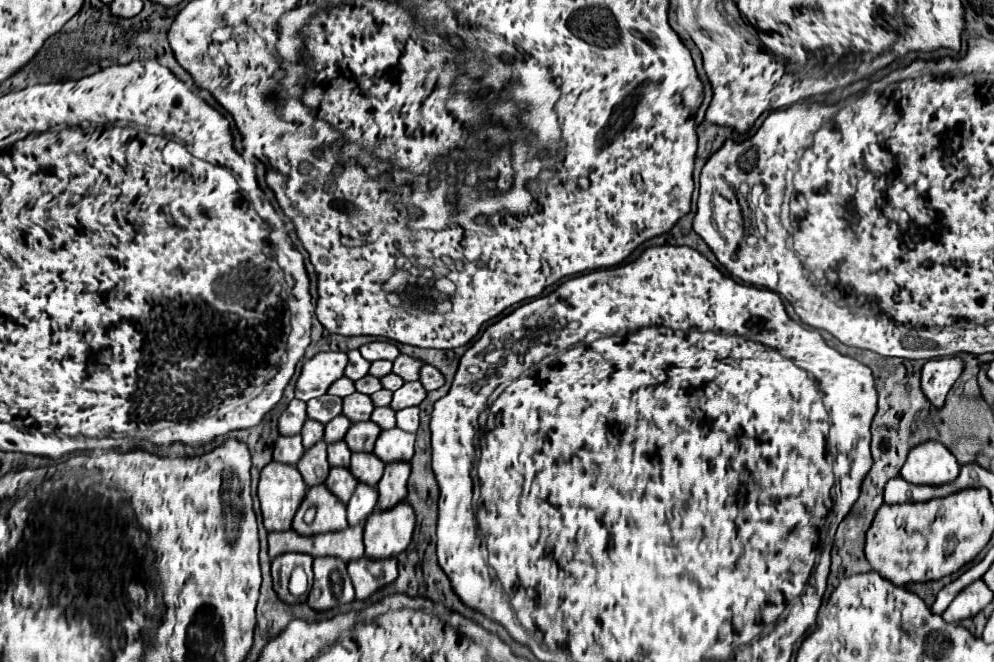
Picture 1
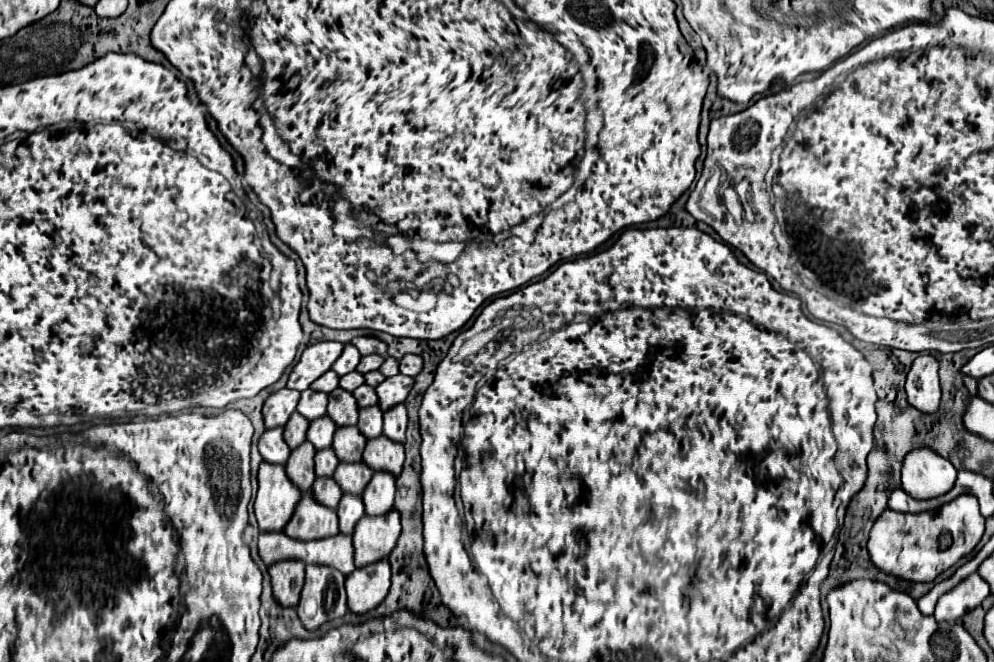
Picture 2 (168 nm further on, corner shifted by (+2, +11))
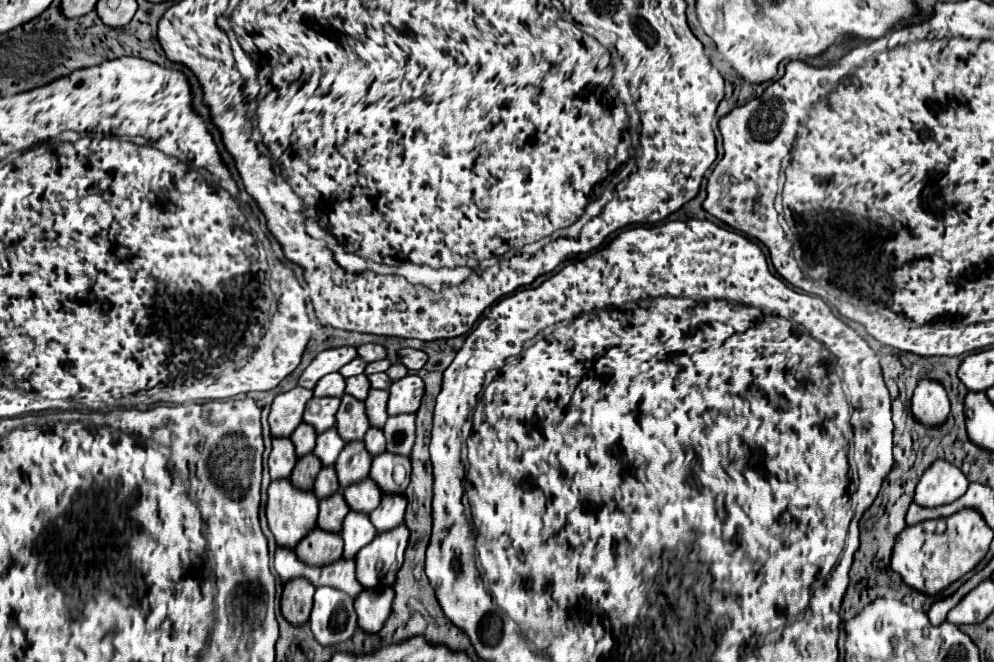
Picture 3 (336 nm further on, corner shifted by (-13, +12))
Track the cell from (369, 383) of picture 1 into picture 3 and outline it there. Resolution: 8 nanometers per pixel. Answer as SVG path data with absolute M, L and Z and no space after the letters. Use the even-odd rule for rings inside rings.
M360 374L360 376L354 376L354 378L346 378L346 394L354 396L356 400L366 400L368 396L368 390L370 390L370 382L366 378L366 374Z

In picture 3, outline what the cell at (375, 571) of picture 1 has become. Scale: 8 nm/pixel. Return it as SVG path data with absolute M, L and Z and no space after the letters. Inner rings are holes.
M392 588L360 592L360 596L354 602L354 610L358 616L358 628L368 634L380 632L386 618L390 616L392 600L394 600Z

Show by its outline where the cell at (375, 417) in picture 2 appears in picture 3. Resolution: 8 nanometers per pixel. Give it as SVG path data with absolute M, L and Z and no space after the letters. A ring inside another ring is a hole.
M370 428L366 432L366 438L364 438L364 446L368 450L370 456L378 456L380 452L386 452L386 440L384 440L384 432L378 430L378 428Z

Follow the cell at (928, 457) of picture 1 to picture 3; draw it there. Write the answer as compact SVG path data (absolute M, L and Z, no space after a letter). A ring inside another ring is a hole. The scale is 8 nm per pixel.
M936 460L920 478L916 486L914 502L920 506L944 506L958 500L968 490L968 480L960 472L960 468L950 462Z

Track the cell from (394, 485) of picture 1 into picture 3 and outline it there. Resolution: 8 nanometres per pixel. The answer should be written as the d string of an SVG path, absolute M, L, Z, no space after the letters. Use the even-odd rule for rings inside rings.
M384 494L380 506L370 514L370 520L376 528L376 532L388 532L404 522L404 510L406 510L406 498L404 496L392 496Z

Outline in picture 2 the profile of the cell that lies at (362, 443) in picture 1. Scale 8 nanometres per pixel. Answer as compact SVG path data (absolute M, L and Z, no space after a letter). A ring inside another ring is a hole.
M345 427L345 429L337 429L335 431L335 439L333 439L333 449L337 453L337 457L341 461L359 461L361 453L365 449L367 439L361 437L361 431L357 427Z

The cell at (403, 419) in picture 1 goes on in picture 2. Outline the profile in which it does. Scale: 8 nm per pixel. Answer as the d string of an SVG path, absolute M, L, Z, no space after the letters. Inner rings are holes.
M395 405L393 409L385 411L383 415L383 435L387 435L393 441L405 441L405 429L407 429L407 409L405 405Z

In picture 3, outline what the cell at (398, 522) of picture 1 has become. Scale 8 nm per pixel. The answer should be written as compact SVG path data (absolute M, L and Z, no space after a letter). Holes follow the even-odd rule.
M402 524L378 534L372 544L356 554L356 578L360 578L362 588L386 588L394 584L408 546L408 536L410 532Z

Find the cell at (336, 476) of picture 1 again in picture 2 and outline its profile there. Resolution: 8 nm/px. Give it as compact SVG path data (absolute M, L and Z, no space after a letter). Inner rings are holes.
M317 477L317 481L313 483L313 497L321 501L321 505L329 505L331 509L335 509L343 493L337 481L333 481L333 477Z

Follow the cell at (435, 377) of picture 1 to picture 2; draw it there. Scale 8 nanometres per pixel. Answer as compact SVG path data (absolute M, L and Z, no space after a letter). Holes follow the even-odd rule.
M405 355L401 361L401 373L409 375L409 377L417 377L417 373L421 373L423 369L423 359L419 355Z

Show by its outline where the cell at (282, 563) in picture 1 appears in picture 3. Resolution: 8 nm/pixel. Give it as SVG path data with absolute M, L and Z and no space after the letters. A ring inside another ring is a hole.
M302 578L286 582L282 600L280 600L282 616L292 626L306 624L308 616L310 616L310 608L312 608L312 596L314 596L314 586L310 582L306 582Z

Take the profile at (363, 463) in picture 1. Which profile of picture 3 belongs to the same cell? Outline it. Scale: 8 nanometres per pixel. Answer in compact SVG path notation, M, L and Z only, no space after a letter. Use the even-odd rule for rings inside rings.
M362 480L360 484L352 484L344 490L344 498L348 500L350 510L354 512L364 512L370 514L382 500L382 492L380 488L370 480Z

